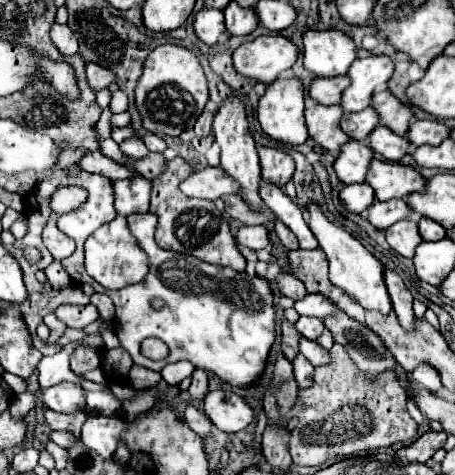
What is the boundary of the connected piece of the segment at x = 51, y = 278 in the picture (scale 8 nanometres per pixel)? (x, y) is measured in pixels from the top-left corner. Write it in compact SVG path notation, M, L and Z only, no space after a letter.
M54 260L46 270L47 279L54 289L62 289L72 284L70 276L66 274L66 270L62 268L62 264L58 260Z

